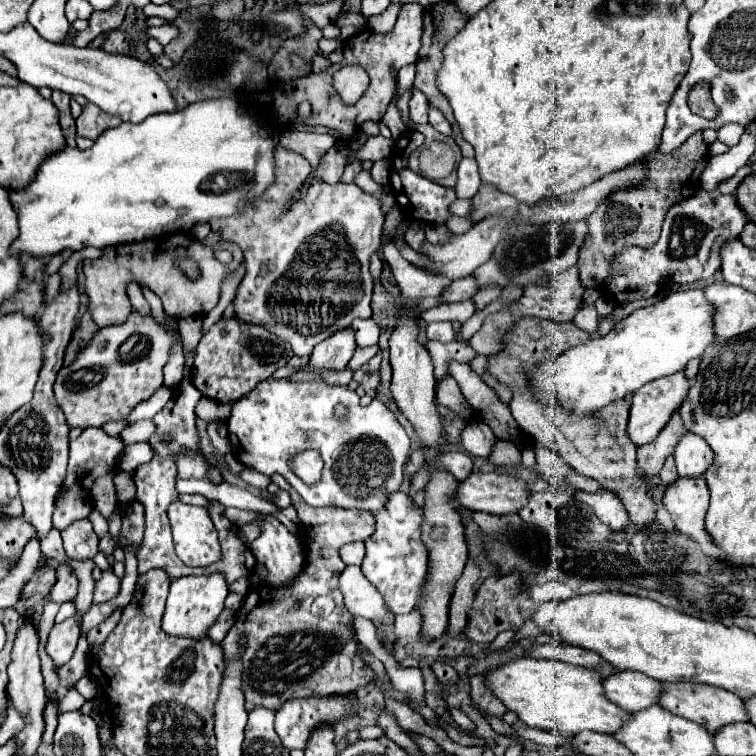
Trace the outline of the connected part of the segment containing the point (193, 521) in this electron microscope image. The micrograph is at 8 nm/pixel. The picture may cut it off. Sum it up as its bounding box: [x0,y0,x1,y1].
[168,501,220,567]

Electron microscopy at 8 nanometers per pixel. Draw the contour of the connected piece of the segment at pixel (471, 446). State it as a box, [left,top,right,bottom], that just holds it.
[462,419,498,457]

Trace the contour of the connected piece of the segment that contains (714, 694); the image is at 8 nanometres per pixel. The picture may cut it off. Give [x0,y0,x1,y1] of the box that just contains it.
[660,683,750,733]

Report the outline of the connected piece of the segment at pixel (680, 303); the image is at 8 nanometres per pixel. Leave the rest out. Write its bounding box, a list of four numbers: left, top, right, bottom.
[530,289,718,413]

